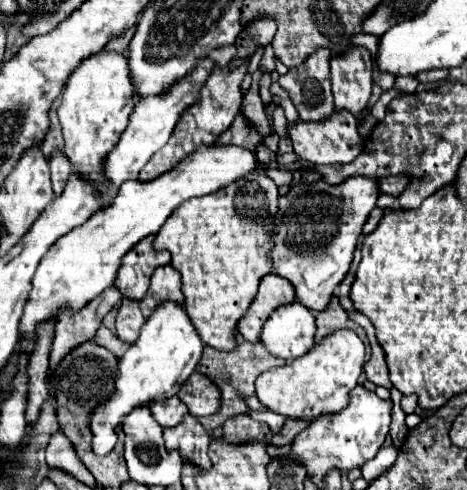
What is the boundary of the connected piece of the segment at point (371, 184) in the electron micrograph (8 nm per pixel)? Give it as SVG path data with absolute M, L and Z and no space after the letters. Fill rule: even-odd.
M353 176L337 186L327 186L325 194L301 194L279 196L279 216L275 216L275 248L273 272L281 278L287 278L295 292L297 300L315 312L321 312L329 306L329 300L345 278L357 238L367 222L371 210L379 198L379 180L369 176Z

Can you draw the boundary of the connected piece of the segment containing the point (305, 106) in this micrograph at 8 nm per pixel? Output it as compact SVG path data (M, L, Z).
M319 48L303 66L295 68L293 74L279 78L283 90L289 92L301 122L321 122L333 116L333 94L329 80L331 52Z

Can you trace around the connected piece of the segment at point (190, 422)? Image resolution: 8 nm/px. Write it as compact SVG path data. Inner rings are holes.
M187 414L185 420L179 426L165 428L163 436L165 436L165 448L169 452L177 450L185 462L199 466L203 470L211 468L211 460L209 460L209 454L207 454L211 436L197 422L195 416Z

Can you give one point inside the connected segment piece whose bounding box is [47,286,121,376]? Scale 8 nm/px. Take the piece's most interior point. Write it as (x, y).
(71, 331)

